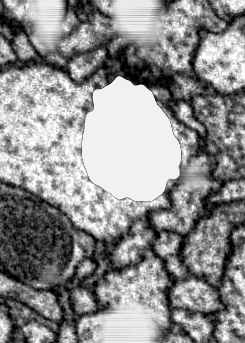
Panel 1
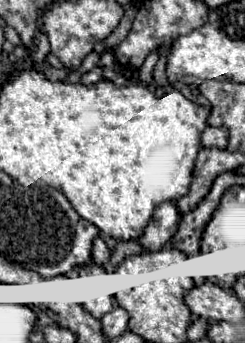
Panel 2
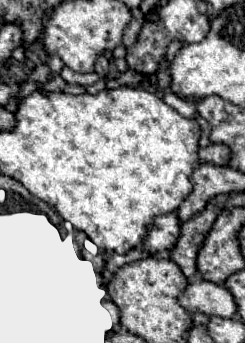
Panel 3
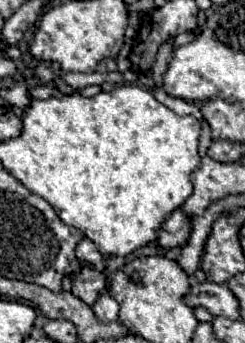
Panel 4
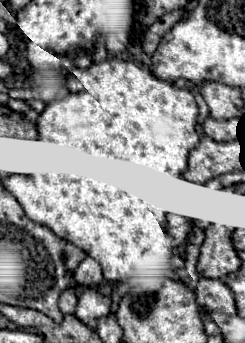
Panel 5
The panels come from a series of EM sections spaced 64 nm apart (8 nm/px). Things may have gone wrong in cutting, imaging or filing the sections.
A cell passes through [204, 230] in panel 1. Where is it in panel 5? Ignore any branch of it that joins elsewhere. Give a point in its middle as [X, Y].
[217, 259]

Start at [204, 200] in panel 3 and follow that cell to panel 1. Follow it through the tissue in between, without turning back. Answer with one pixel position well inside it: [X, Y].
[187, 198]

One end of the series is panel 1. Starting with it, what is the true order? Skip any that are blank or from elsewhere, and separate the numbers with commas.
1, 2, 3, 4, 5

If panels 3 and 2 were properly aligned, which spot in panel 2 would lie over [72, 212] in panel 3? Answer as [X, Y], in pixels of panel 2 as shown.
[79, 200]

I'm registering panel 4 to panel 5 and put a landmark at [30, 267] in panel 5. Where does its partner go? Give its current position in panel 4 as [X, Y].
[27, 239]

